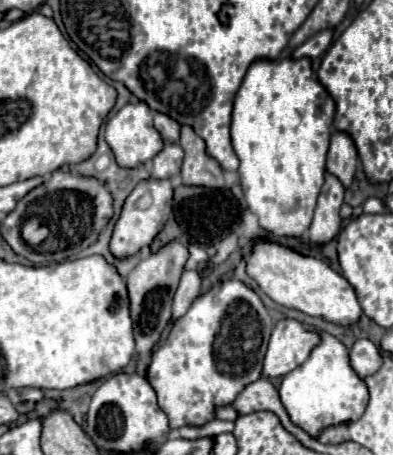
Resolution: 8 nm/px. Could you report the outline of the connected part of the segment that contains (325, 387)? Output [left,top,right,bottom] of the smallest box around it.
[280,331,368,439]

